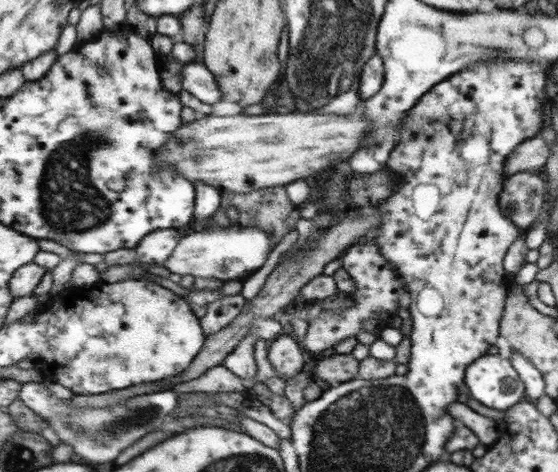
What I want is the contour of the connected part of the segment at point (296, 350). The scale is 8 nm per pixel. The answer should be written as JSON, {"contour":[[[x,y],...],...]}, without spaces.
{"contour":[[[282,335],[270,346],[268,360],[281,377],[291,379],[306,369],[304,351],[293,335]]]}

